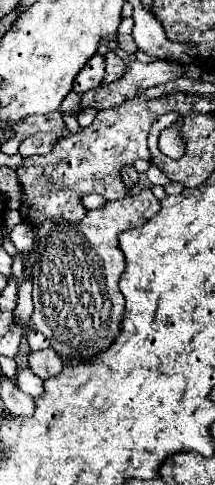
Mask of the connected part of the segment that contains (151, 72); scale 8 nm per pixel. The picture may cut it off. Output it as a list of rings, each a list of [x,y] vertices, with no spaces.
[[[134,60],[128,64],[124,76],[110,84],[102,83],[96,90],[88,90],[82,94],[80,104],[76,106],[74,114],[80,114],[86,108],[106,110],[112,106],[120,106],[138,96],[140,90],[166,84],[168,80],[176,80],[182,76],[182,66],[176,62],[156,60],[152,64],[144,64]]]

